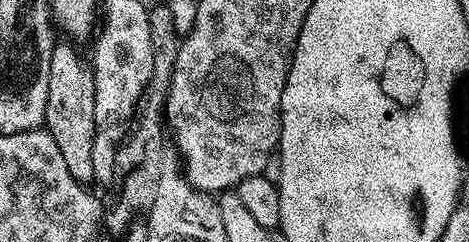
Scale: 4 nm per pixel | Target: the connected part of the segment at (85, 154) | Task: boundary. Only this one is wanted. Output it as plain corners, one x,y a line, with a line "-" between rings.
57,42
54,52
51,54
50,77
47,83
47,104
44,131
55,138
55,146
59,146
59,154
71,170
71,175
81,184
88,185
93,180
93,166
91,163
91,149
95,143
95,82
93,81
93,70
88,59
81,57
81,52
73,44

